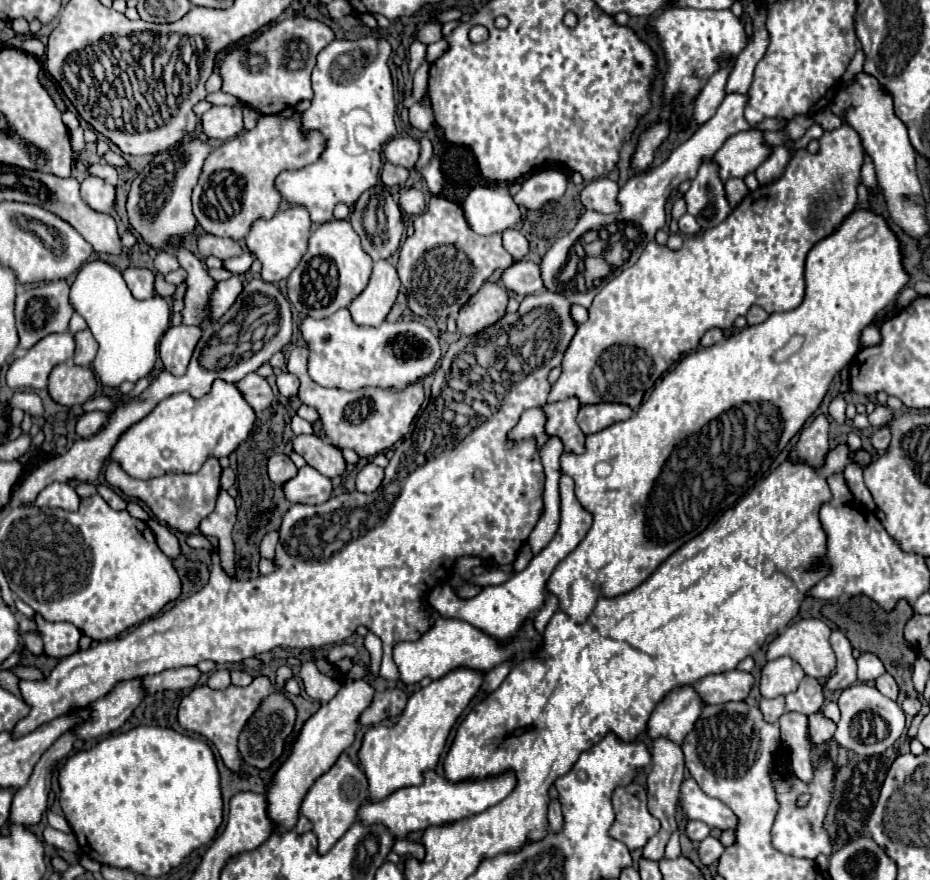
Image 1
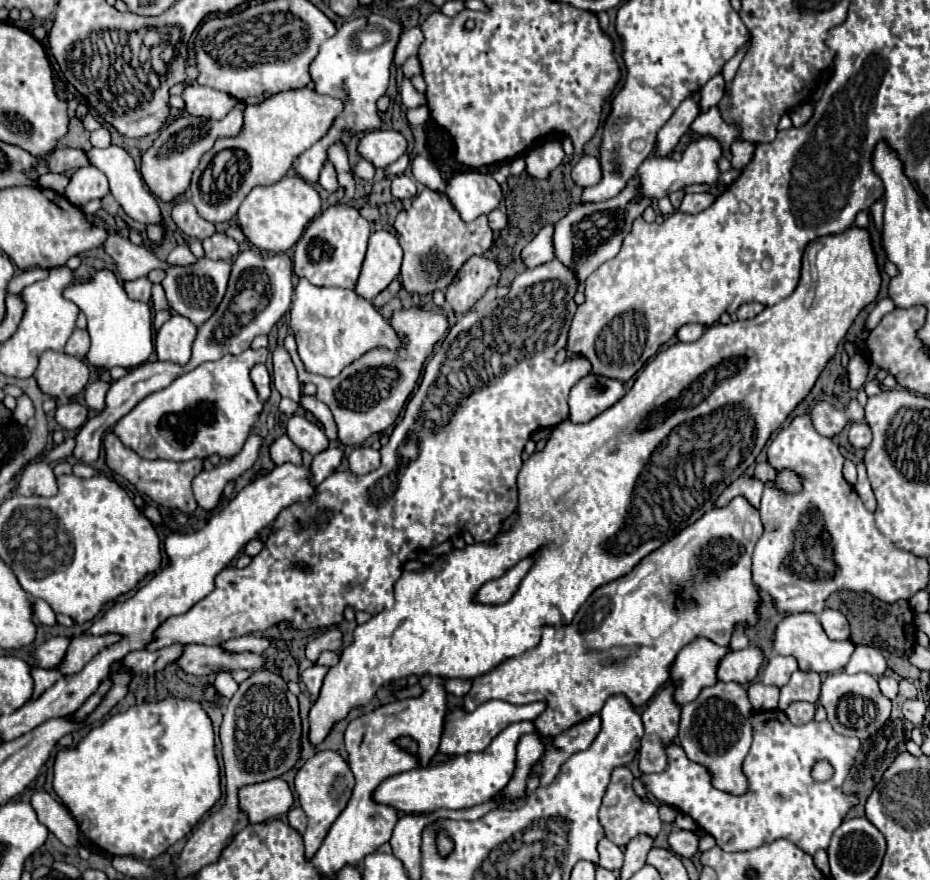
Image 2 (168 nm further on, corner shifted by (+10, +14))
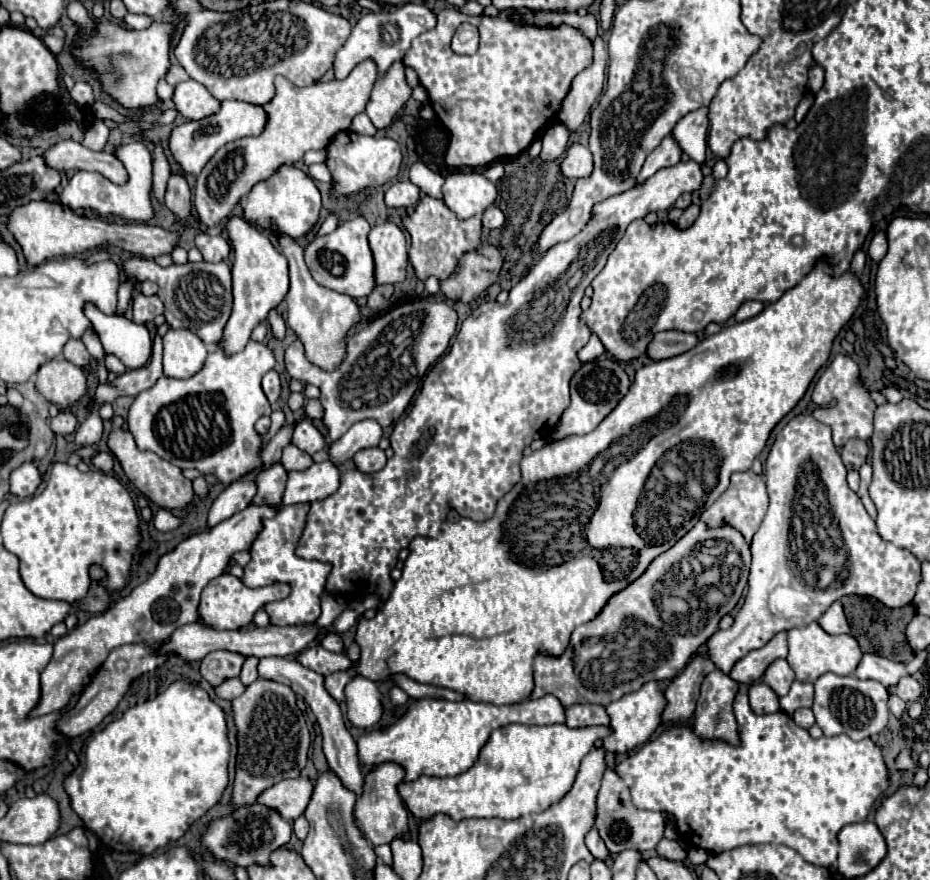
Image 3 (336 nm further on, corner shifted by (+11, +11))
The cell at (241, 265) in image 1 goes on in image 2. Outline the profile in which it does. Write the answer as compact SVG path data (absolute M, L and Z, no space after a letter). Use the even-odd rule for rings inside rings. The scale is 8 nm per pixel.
M212 234L202 240L206 258L210 260L232 260L238 254L238 242L226 234Z

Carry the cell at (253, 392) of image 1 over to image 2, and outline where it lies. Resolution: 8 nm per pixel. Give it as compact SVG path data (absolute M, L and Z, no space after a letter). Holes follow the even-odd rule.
M256 364L250 372L252 376L252 382L258 390L258 396L260 400L268 400L270 398L270 386L272 386L272 380L270 380L270 374L268 374L268 368L264 364Z

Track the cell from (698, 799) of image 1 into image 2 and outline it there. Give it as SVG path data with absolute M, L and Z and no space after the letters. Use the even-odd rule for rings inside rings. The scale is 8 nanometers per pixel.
M770 710L770 712L752 712L750 716L752 726L752 748L748 756L744 758L744 774L748 776L748 792L742 796L734 796L728 792L722 792L712 786L712 776L706 770L706 766L692 762L680 744L670 742L666 746L668 754L668 768L658 774L642 774L640 780L644 788L656 796L660 802L674 806L676 810L688 814L702 830L706 830L710 836L714 836L716 844L726 852L746 852L754 850L758 846L770 844L778 838L786 838L794 842L798 848L802 848L806 854L814 854L820 848L828 848L832 832L842 824L844 816L850 808L854 808L860 798L856 794L846 794L842 790L842 782L846 780L850 768L856 764L856 752L860 750L858 738L840 736L832 730L828 720L824 722L808 722L802 726L794 726L788 716L782 710ZM818 760L830 762L834 768L834 776L828 782L816 782L812 778L812 768Z

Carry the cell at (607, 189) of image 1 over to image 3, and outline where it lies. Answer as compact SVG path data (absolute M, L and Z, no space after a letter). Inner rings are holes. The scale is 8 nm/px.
M573 143L561 163L561 171L571 179L585 179L593 173L593 157L591 151L579 143Z

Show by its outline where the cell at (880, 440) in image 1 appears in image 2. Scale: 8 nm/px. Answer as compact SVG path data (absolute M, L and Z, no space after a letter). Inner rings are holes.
M866 422L852 424L850 426L850 434L848 434L848 442L850 442L852 450L864 450L864 448L868 448L870 442L872 442L870 426Z

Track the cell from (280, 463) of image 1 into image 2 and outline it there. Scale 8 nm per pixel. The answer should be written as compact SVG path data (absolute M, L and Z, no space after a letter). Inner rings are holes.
M280 436L270 446L270 456L272 456L272 460L274 460L276 466L282 466L286 462L292 462L294 466L302 464L302 452L300 452L300 448L288 436Z

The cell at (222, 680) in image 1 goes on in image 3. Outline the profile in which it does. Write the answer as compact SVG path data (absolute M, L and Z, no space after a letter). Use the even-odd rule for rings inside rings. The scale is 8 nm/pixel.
M235 677L235 679L225 679L221 685L217 685L217 687L215 687L217 697L227 699L227 701L231 701L231 699L239 697L243 691L245 691L245 687L241 685L241 681L239 681L237 677Z

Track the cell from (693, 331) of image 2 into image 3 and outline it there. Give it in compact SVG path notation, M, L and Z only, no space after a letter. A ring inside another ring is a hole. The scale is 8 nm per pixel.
M661 331L653 337L647 355L655 361L665 359L665 357L675 357L681 355L689 349L693 349L699 343L697 335L693 333L681 333L681 331Z

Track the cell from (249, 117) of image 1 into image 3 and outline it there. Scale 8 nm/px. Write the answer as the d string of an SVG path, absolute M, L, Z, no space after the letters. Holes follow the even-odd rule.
M221 101L221 109L215 115L177 125L169 137L169 151L183 175L197 175L221 145L249 137L249 135L259 135L263 127L265 127L263 107L243 103L243 101Z

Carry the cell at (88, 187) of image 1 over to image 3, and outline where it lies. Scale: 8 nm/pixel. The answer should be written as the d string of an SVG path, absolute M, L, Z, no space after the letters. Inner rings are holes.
M131 141L127 145L118 146L114 152L125 165L129 173L129 181L125 185L113 185L99 173L89 171L75 171L75 175L65 185L63 193L59 195L61 203L71 209L89 207L97 211L101 217L105 215L121 215L123 219L131 221L147 221L153 215L153 203L151 203L151 155L141 141Z

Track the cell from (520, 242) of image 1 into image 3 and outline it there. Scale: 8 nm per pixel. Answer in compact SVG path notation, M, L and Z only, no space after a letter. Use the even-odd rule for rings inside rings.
M491 205L491 207L483 213L483 227L487 227L487 229L497 229L497 227L503 225L503 221L505 221L505 217L503 217L501 209L497 209L495 205Z

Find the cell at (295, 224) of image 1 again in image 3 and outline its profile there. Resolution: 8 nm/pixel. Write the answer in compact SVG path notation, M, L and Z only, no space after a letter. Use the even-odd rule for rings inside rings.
M281 167L279 173L275 173L267 181L257 183L251 189L249 197L243 201L245 221L261 227L273 237L281 235L287 235L291 239L303 237L317 223L319 211L321 211L321 193L315 187L313 179L297 167ZM273 227L277 227L277 231L273 231Z

